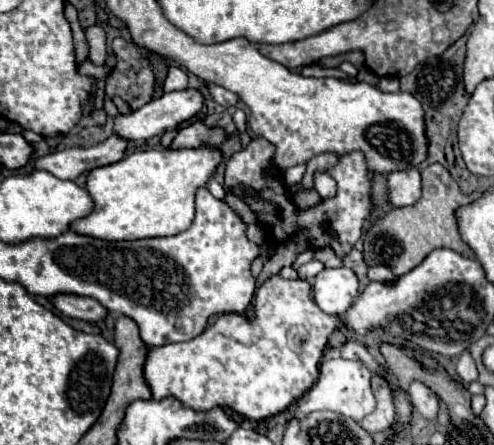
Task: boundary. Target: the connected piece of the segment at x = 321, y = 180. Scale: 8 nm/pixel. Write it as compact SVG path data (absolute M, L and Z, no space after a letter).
M316 171L316 175L314 175L314 189L318 191L318 195L322 199L334 197L334 193L336 193L336 181L328 173Z

